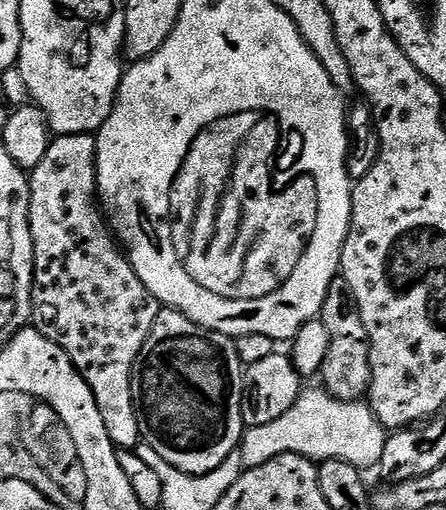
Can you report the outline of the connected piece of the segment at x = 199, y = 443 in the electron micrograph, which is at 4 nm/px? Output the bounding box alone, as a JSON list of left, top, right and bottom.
[132,308,246,475]

